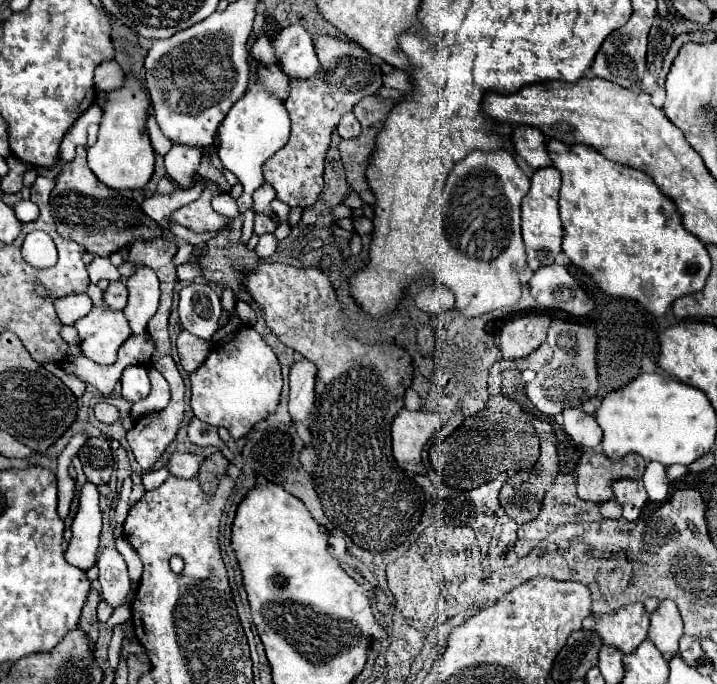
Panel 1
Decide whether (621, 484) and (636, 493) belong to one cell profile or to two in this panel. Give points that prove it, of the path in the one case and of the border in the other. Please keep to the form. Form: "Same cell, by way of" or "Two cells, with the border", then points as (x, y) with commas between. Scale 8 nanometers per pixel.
Same cell, by way of (629, 488)

